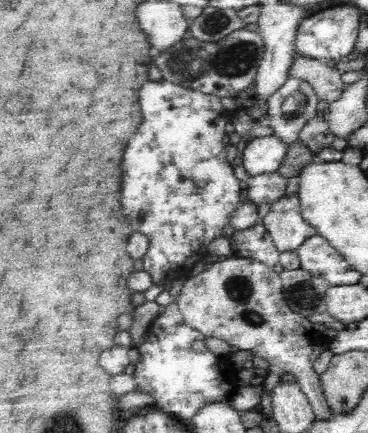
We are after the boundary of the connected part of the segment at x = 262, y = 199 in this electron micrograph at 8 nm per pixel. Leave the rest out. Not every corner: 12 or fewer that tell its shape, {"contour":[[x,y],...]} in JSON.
{"contour":[[278,171],[251,176],[245,200],[271,204],[286,196]]}

